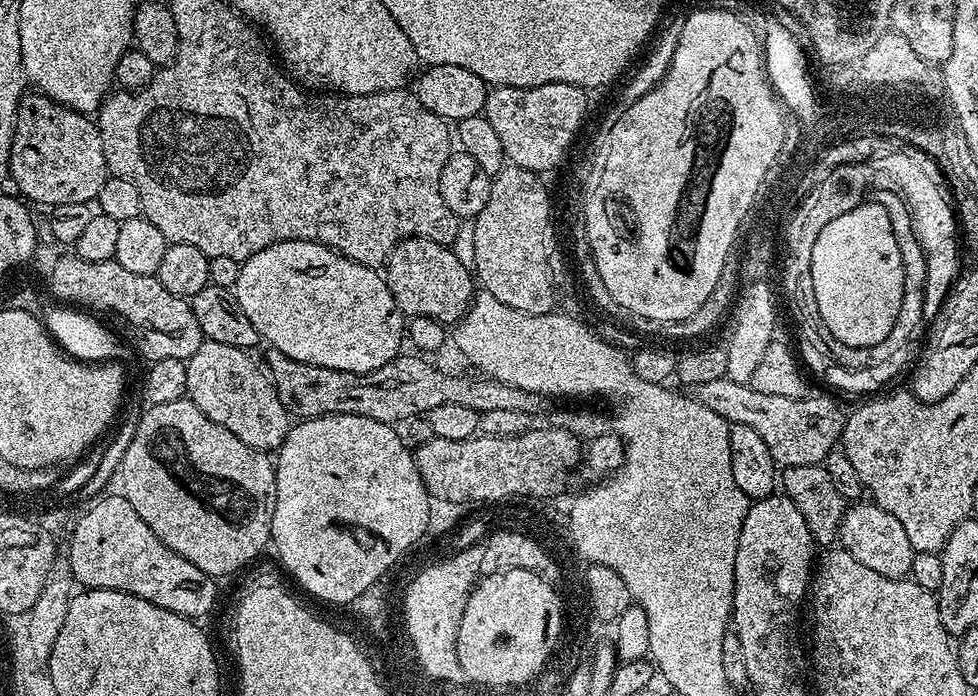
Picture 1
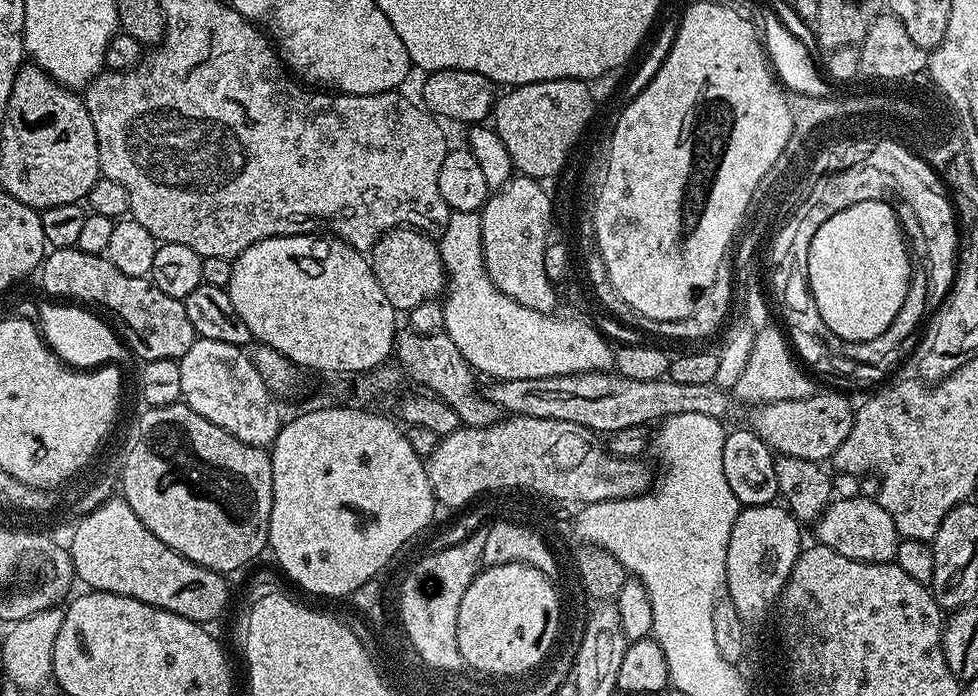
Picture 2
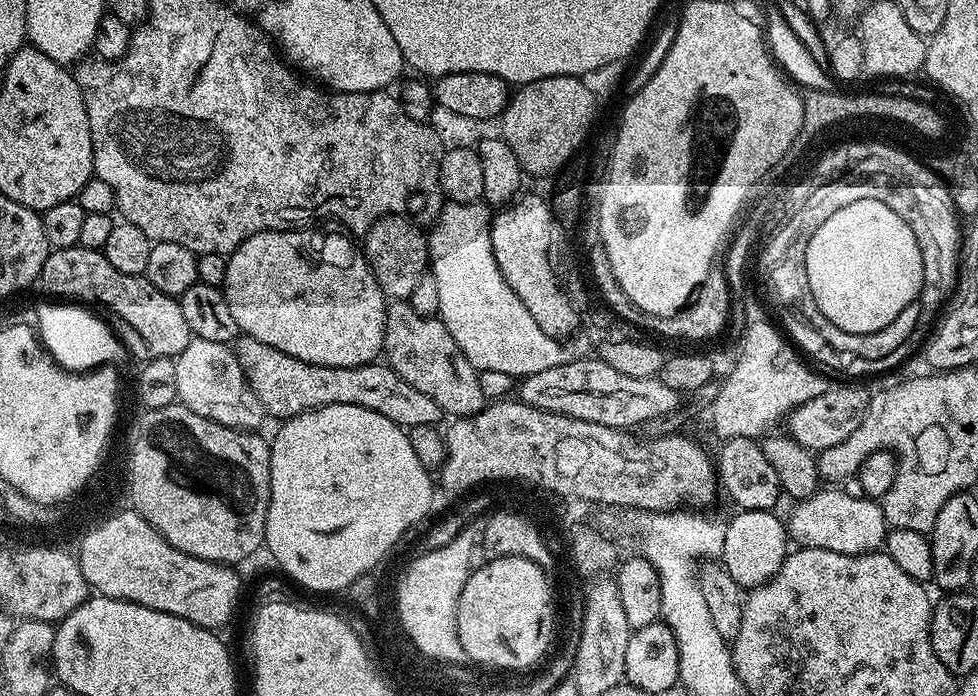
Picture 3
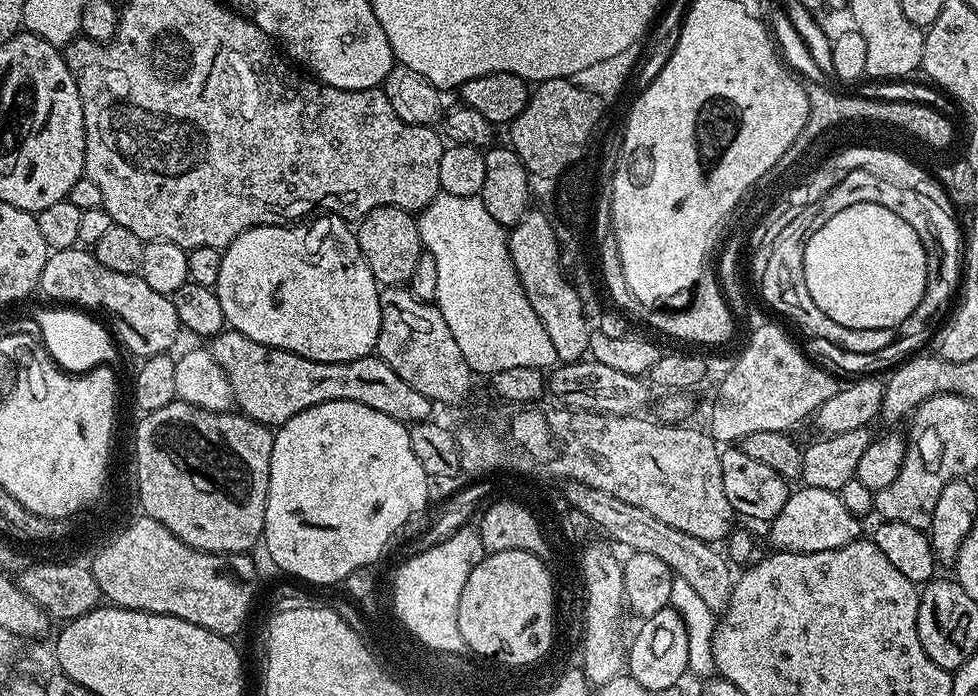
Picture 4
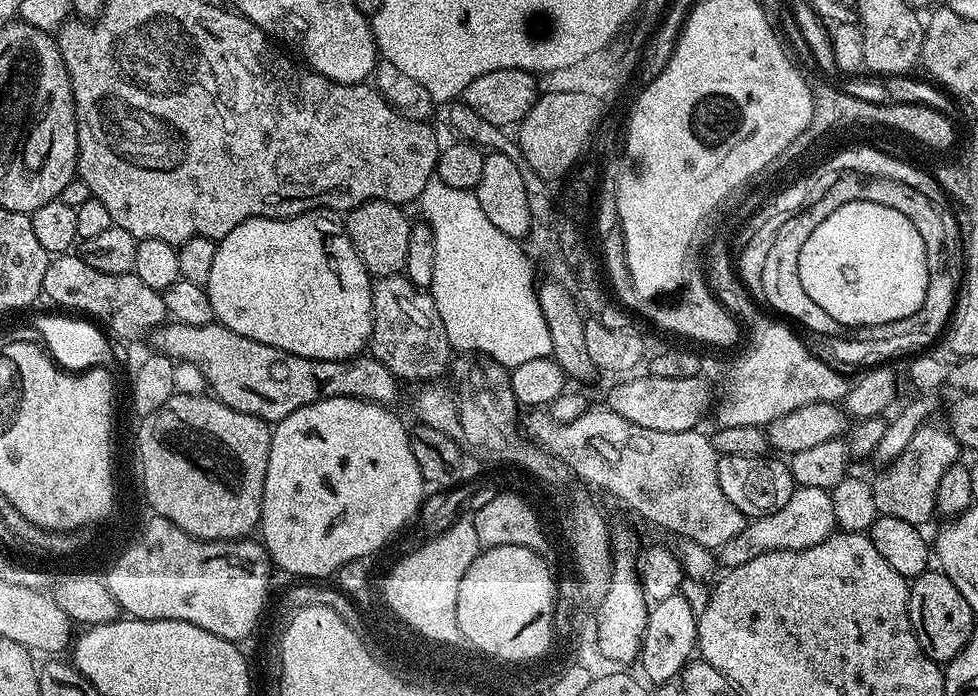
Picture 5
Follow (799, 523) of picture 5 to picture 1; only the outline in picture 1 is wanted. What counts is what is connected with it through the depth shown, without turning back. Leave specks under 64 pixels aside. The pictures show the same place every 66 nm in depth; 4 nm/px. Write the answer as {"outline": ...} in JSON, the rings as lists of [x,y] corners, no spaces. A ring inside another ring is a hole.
{"outline":[[[856,502],[845,507],[844,517],[840,523],[838,537],[839,547],[849,552],[862,566],[870,566],[877,574],[886,574],[888,578],[905,579],[912,571],[912,554],[910,538],[906,538],[906,530],[902,522],[897,522],[882,506],[875,502]]]}

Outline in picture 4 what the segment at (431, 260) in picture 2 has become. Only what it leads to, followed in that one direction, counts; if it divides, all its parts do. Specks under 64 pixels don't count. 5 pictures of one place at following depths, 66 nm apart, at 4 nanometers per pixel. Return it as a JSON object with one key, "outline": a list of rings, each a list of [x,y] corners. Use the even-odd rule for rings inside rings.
{"outline":[[[382,206],[370,210],[355,225],[356,241],[374,274],[377,285],[404,286],[414,274],[414,266],[418,266],[418,258],[422,251],[417,217],[413,213],[395,208]]]}

